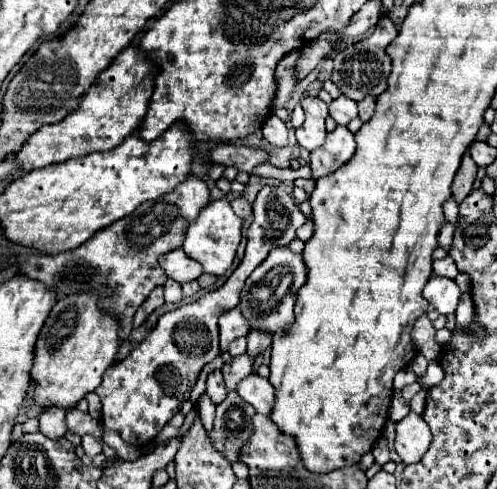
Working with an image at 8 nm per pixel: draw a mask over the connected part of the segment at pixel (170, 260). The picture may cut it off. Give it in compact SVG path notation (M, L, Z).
M173 249L173 251L165 253L165 255L161 255L159 265L165 269L167 277L175 279L177 283L195 281L203 273L201 265L195 259L191 259L189 255L185 255L183 249Z

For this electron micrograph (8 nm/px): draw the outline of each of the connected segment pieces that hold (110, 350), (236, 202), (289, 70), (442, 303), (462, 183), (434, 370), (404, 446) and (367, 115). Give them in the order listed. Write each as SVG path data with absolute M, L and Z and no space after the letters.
M97 291L67 295L59 299L49 313L35 345L35 363L31 369L31 377L37 385L33 393L37 405L75 407L85 393L101 385L103 373L113 365L119 349L121 321L117 315L99 309L99 301L101 297Z
M243 195L235 197L235 199L231 201L231 207L233 207L233 211L235 211L241 219L247 219L247 217L253 215L253 207L251 207L251 203L249 203Z
M301 49L287 53L287 55L279 61L279 65L277 65L277 69L275 69L277 91L275 91L275 99L273 99L273 105L271 105L271 113L269 113L269 117L273 115L275 107L285 107L285 105L291 101L291 95L293 95L293 91L295 91L295 87L297 87L295 65L297 65L299 57L301 57Z
M433 275L429 279L429 283L423 289L423 297L443 315L455 313L459 297L461 297L461 289L453 279L445 279L445 277L437 277Z
M465 153L465 157L463 157L463 161L461 161L461 167L459 167L457 175L455 175L455 181L453 181L453 185L451 185L453 199L455 199L457 203L461 203L461 201L469 195L469 191L473 189L475 175L477 175L477 165L475 165L475 161L471 161L471 155Z
M431 361L431 363L429 363L429 369L427 369L427 373L425 373L425 377L419 379L419 381L421 381L421 385L435 387L435 385L439 385L443 379L445 379L445 371L441 369L439 361Z
M411 411L397 423L395 451L405 465L417 463L427 453L429 443L431 443L431 431L421 415Z
M365 97L363 101L359 101L359 119L361 121L369 121L373 117L375 111L375 99L373 97Z

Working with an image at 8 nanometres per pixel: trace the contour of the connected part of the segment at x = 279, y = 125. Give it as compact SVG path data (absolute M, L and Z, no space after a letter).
M271 117L263 125L263 137L275 147L287 147L287 127L279 117Z

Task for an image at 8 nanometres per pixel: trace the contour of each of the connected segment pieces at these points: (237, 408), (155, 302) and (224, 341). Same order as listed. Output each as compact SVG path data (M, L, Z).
M229 393L217 405L215 425L207 433L207 437L229 463L239 461L241 449L253 435L253 415L253 405L243 401L237 393Z
M157 287L157 289L153 289L151 295L145 299L143 309L145 309L147 313L151 313L153 309L157 309L157 307L163 305L163 303L165 303L165 301L163 301L163 287Z
M239 307L223 313L219 317L219 333L221 333L221 351L225 353L229 343L237 337L243 337L249 333L249 327L245 325L245 319L241 317Z

